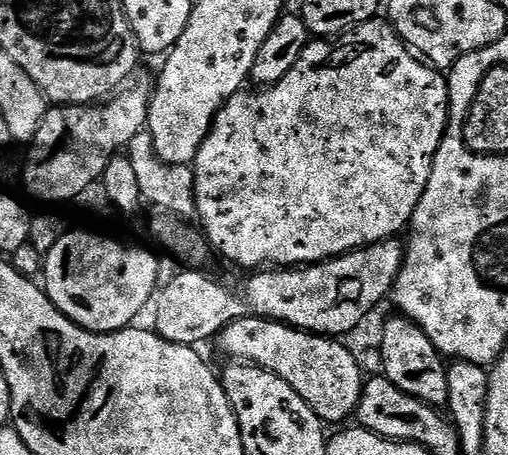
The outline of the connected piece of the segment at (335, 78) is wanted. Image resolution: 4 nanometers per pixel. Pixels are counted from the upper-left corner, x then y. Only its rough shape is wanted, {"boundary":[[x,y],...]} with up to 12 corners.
{"boundary":[[389,20],[226,101],[215,254],[316,265],[409,226],[446,77]]}

